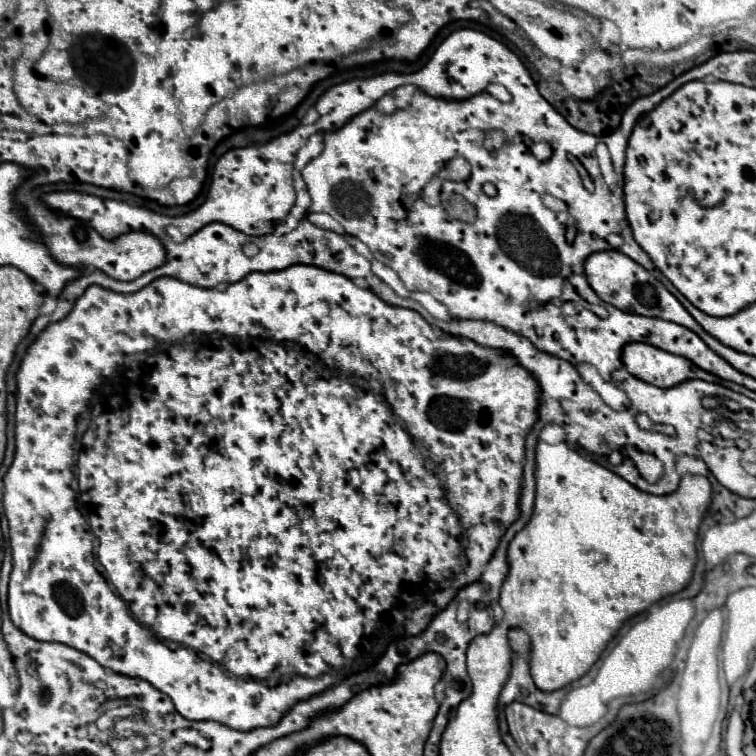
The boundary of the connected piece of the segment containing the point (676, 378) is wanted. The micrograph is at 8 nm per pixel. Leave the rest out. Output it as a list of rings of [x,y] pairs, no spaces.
[[[628,343],[628,345],[624,345],[620,359],[622,359],[622,367],[624,367],[632,377],[636,377],[636,379],[640,379],[640,381],[646,381],[646,383],[650,383],[650,385],[656,385],[656,387],[674,387],[676,383],[682,383],[682,381],[686,381],[686,379],[702,379],[702,381],[710,381],[710,383],[720,383],[720,385],[724,385],[724,387],[728,387],[728,389],[732,389],[732,391],[738,391],[738,393],[744,391],[742,385],[728,383],[728,381],[724,381],[724,379],[720,379],[720,377],[716,377],[716,375],[712,375],[712,373],[708,373],[708,371],[696,367],[696,365],[694,365],[692,361],[688,361],[686,357],[680,357],[680,355],[662,351],[662,349],[652,347],[652,345],[648,345],[648,343]]]

